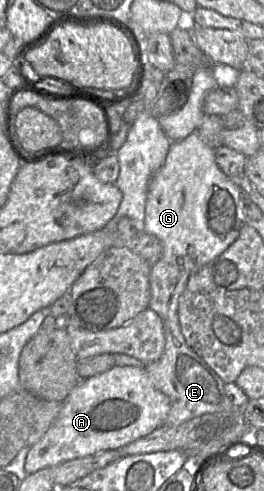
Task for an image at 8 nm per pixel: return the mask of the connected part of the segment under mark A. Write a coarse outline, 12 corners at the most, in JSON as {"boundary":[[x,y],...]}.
{"boundary":[[143,367],[81,379],[32,445],[28,475],[165,423]]}

